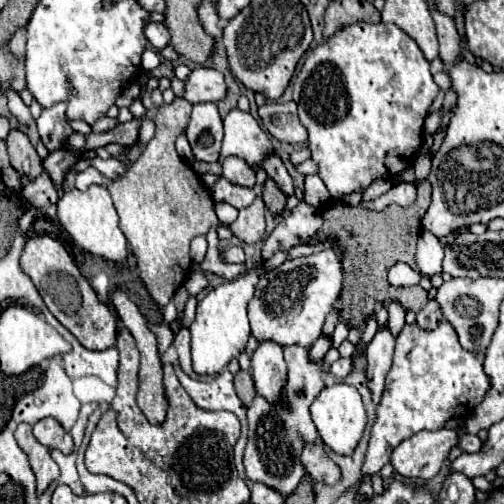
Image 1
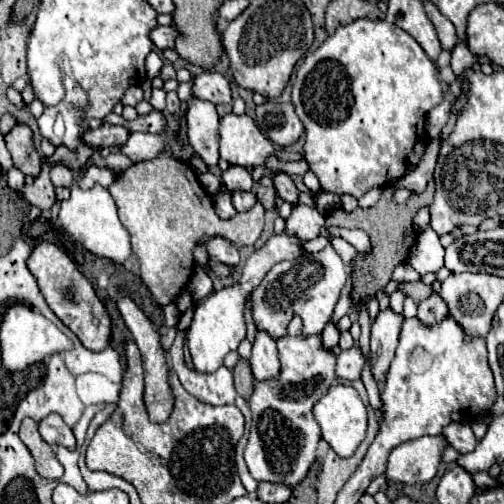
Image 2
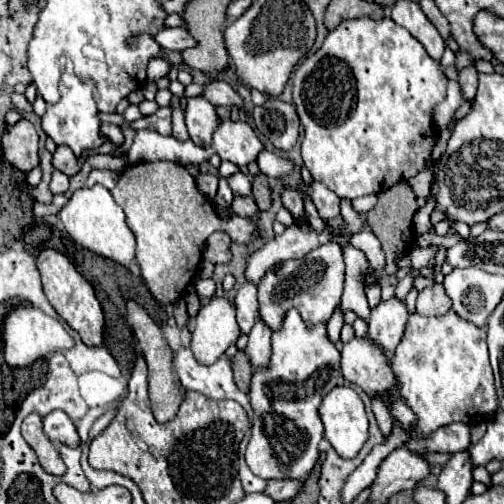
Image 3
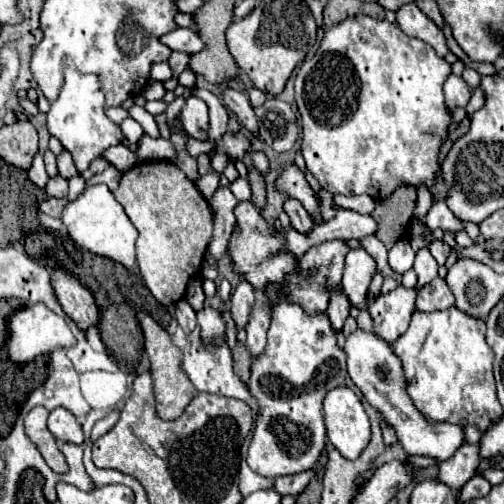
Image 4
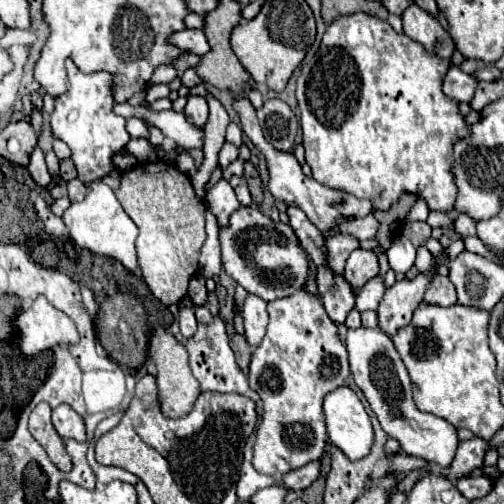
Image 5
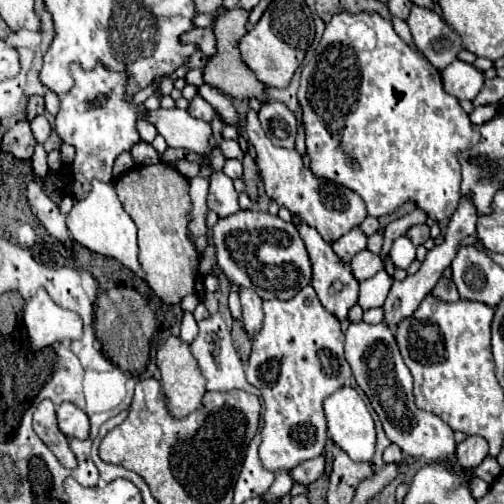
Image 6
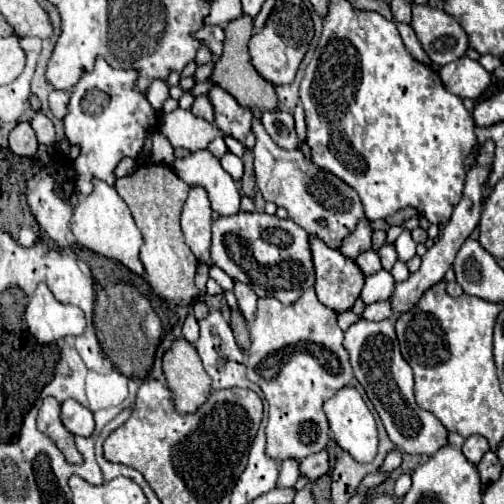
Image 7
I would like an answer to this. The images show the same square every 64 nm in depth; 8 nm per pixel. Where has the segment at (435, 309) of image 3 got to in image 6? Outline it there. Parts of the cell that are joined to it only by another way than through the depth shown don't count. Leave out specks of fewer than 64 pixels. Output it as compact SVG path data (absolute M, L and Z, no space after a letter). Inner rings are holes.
M444 276L438 280L436 288L432 288L430 294L432 294L434 298L442 300L442 302L456 302L456 300L458 300L458 290L456 290L454 282L448 280L448 278L444 278Z

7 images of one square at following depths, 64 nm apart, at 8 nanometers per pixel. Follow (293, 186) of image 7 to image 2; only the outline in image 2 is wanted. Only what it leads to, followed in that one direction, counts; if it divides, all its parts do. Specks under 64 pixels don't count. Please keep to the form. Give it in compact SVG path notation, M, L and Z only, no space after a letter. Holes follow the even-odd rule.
M204 70L192 80L192 98L208 100L212 104L228 104L232 102L228 80L214 70ZM372 188L368 190L358 202L360 202L360 208L370 208L374 206L378 200L380 200L380 192L384 192L384 188Z

